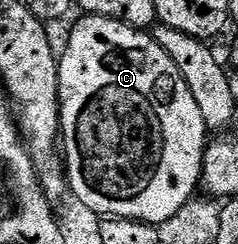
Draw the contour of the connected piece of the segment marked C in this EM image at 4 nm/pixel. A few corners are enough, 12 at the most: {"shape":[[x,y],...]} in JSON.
{"shape":[[80,17],[57,65],[67,188],[160,226],[203,114],[148,31]]}

